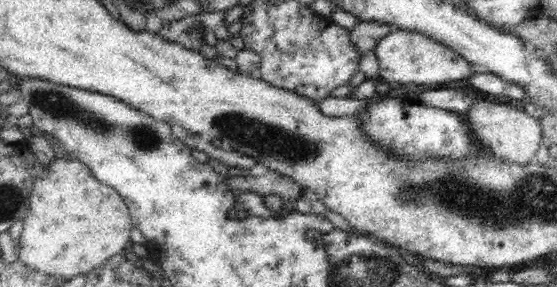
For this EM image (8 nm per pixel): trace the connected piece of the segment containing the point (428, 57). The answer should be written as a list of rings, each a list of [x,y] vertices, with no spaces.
[[[394,29],[376,43],[374,52],[379,60],[378,77],[382,90],[385,90],[385,87],[393,87],[395,83],[433,85],[461,79],[465,81],[475,72],[483,71],[483,67],[467,63],[466,59],[457,55],[448,45],[437,43],[418,31]]]

